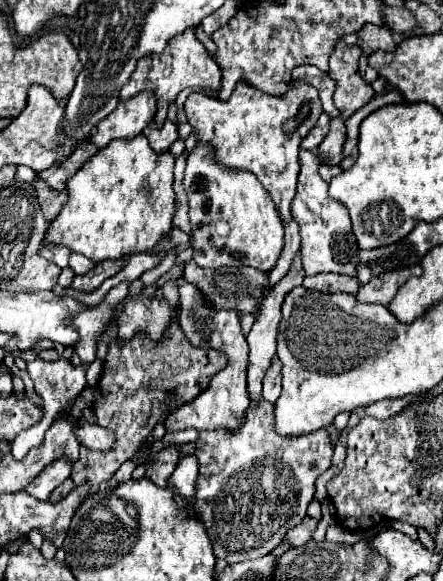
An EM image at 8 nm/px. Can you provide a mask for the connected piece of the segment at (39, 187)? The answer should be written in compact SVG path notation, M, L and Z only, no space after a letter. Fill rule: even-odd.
M42 180L34 182L34 188L36 188L36 196L38 196L38 202L44 212L46 222L52 222L66 202L66 192L54 192Z

